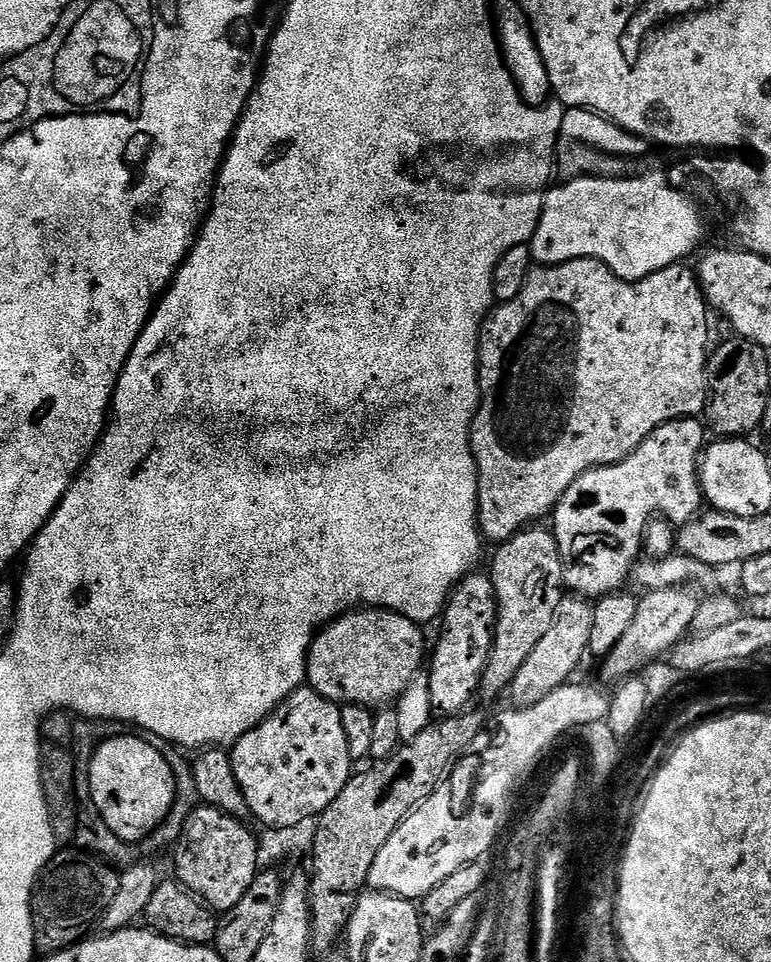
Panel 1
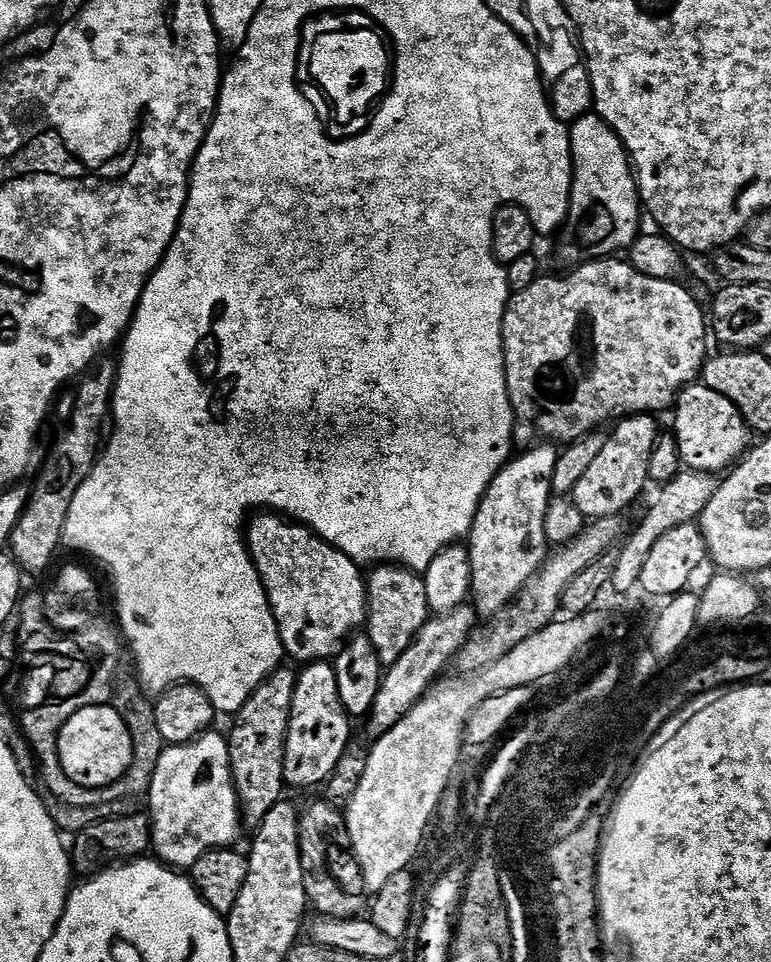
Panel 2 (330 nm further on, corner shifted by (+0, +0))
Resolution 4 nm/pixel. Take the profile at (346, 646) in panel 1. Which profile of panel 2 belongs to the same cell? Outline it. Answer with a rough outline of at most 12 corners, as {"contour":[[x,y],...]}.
{"contour":[[271,510],[246,543],[285,653],[337,657],[368,619],[361,565]]}

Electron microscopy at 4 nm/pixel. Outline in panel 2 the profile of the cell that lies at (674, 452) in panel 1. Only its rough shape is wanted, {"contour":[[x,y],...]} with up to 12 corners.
{"contour":[[652,414],[615,425],[570,494],[585,518],[621,515],[649,483]]}

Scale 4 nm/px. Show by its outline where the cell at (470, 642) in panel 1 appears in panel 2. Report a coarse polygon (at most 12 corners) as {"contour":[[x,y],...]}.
{"contour":[[537,442],[490,482],[466,540],[477,613],[550,555],[560,452]]}

